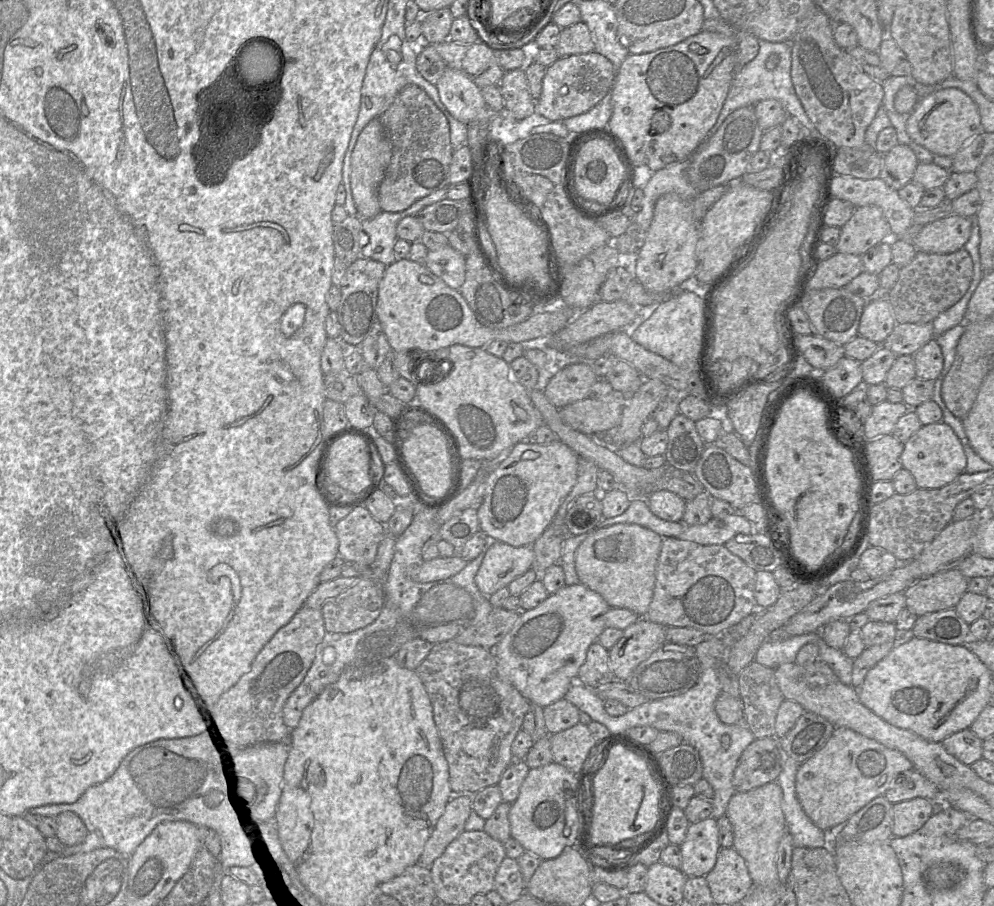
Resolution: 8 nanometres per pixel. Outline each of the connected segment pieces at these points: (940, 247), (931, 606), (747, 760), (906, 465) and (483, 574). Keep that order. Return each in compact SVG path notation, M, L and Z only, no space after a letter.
M949 215L925 225L914 240L918 252L950 254L962 248L971 236L973 219Z
M957 568L918 579L903 592L905 607L917 616L955 608L967 592L968 580Z
M756 738L742 752L733 774L735 792L746 792L776 781L781 772L779 741Z
M943 421L923 425L905 443L901 455L902 467L915 479L919 489L941 488L954 481L965 470L967 459L953 429Z
M496 541L486 551L475 576L475 583L480 592L489 597L530 570L534 559L532 545L514 547Z

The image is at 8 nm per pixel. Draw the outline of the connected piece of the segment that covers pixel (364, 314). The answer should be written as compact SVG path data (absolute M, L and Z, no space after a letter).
M359 257L346 270L341 281L341 301L337 309L338 321L341 325L340 339L348 348L359 348L368 335L372 324L378 320L377 301L381 279L387 266L379 261Z

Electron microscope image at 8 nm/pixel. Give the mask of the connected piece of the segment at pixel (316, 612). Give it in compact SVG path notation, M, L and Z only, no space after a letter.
M303 605L264 645L250 670L219 698L211 728L224 737L245 745L283 743L290 746L293 729L284 724L283 707L306 676L326 632L321 609Z

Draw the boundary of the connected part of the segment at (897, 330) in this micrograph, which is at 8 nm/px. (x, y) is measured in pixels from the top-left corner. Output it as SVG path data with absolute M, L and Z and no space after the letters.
M896 323L891 334L880 346L891 351L896 357L913 356L935 338L932 323Z

